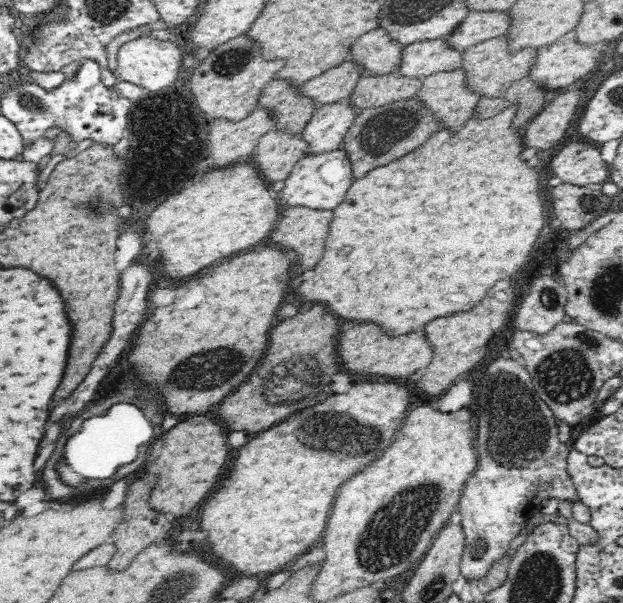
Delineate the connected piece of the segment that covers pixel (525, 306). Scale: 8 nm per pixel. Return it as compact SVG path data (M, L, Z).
M543 275L531 284L528 294L521 296L510 329L529 330L546 336L566 318L568 289L556 275Z

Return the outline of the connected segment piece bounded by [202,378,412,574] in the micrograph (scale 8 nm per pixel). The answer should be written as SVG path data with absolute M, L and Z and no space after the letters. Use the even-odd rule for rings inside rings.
M388 378L388 382L354 385L352 390L344 394L334 394L320 404L304 408L298 416L286 418L282 424L260 432L254 440L242 446L230 476L222 482L222 488L202 512L202 528L210 530L210 542L214 544L214 550L234 568L246 574L272 572L300 552L308 550L320 540L340 486L352 478L352 474L358 474L364 464L372 462L376 456L382 456L382 450L394 442L396 432L410 408L410 396L410 388L402 382L394 382L394 378ZM376 424L386 436L386 444L376 446L380 441Z

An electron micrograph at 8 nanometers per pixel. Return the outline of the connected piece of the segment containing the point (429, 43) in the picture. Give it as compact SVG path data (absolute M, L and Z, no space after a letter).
M449 37L417 40L404 48L400 71L406 75L428 75L442 69L455 69L464 62L464 51L450 44Z

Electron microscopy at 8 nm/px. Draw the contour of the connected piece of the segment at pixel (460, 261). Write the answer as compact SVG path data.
M514 102L490 118L474 115L461 128L452 130L442 127L424 144L396 159L395 162L374 168L374 171L366 173L363 177L358 177L350 188L346 200L335 206L332 227L334 228L334 240L330 240L330 252L316 266L316 274L300 286L302 294L308 300L326 300L334 308L334 312L338 312L346 318L382 320L382 324L386 324L386 328L390 328L390 332L410 332L410 328L422 328L428 322L436 320L438 316L446 316L448 312L474 308L478 302L484 300L484 296L488 296L490 288L498 280L512 276L516 270L520 270L522 264L528 262L528 258L538 242L540 228L547 225L546 216L542 214L546 210L546 194L542 196L540 172L522 158L522 152L526 150L525 130L514 128L514 118L516 118L518 108L520 105Z

